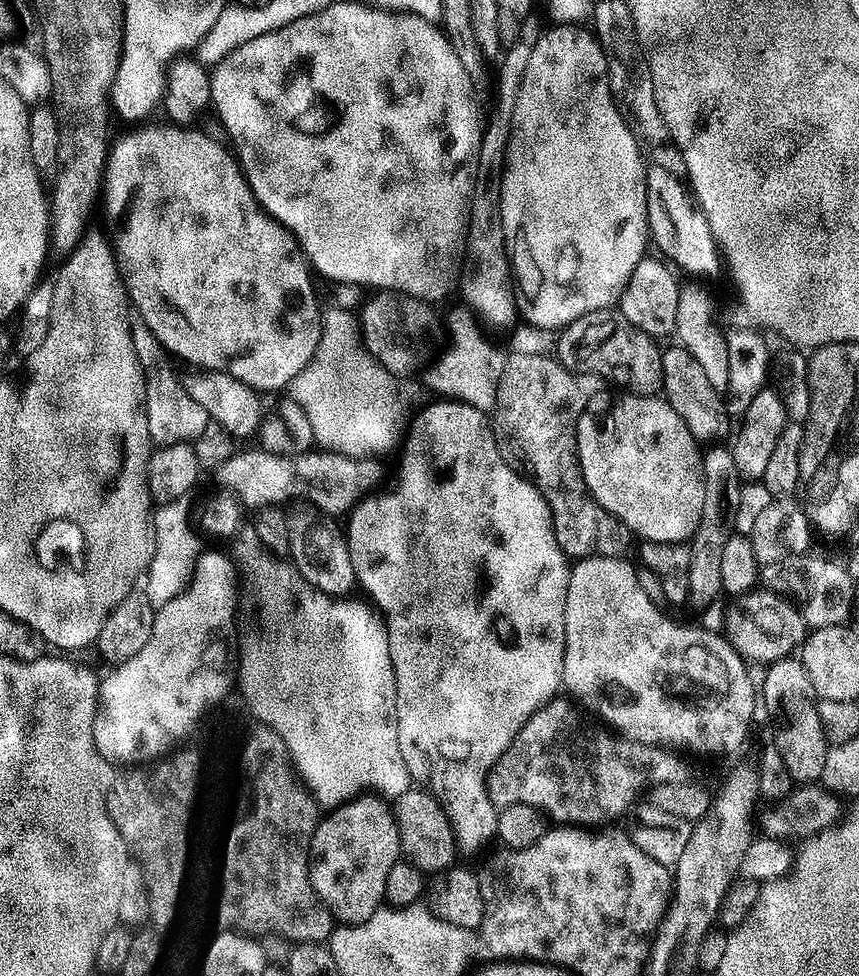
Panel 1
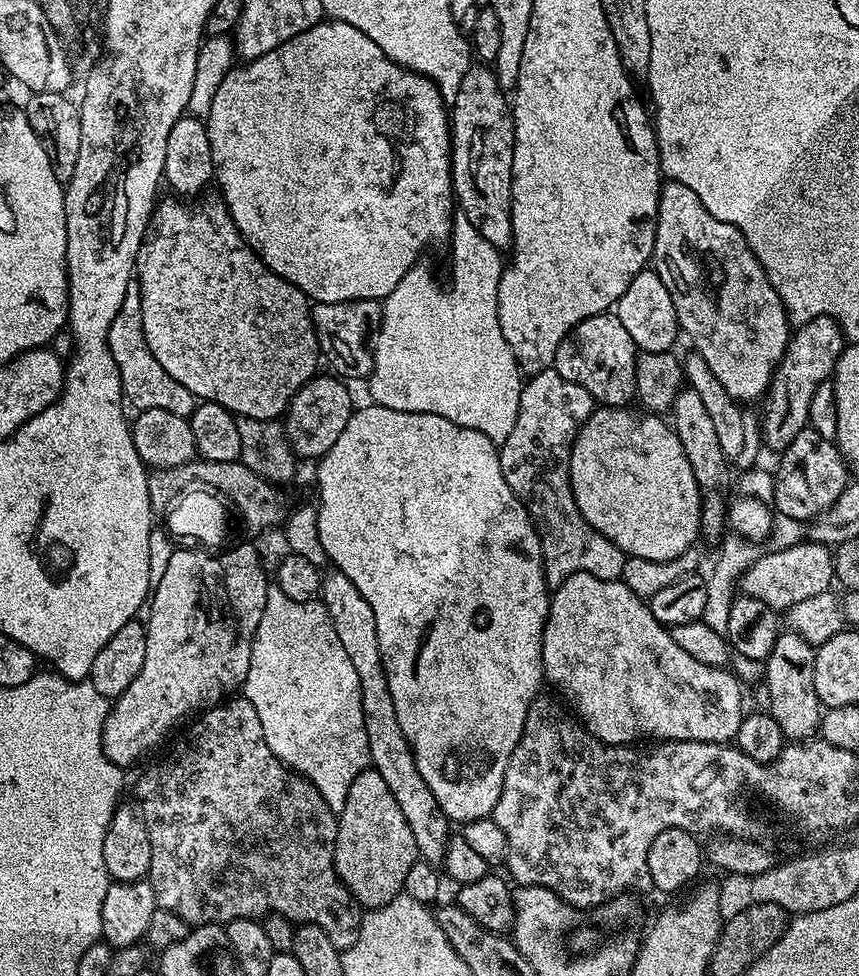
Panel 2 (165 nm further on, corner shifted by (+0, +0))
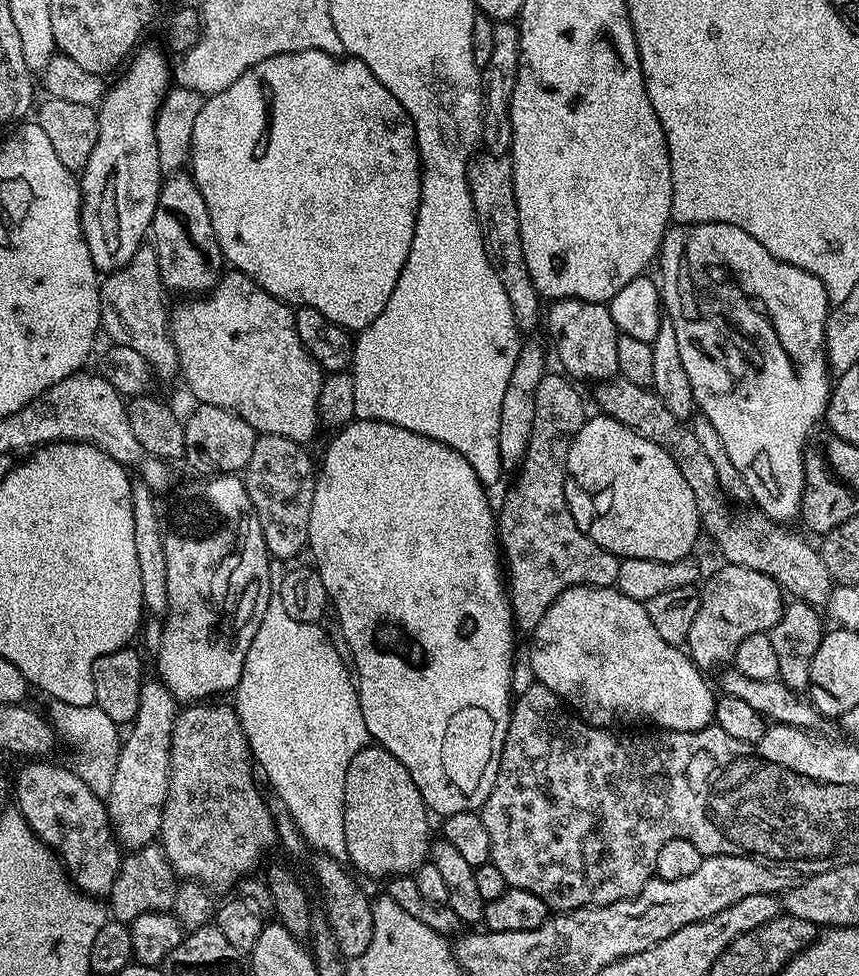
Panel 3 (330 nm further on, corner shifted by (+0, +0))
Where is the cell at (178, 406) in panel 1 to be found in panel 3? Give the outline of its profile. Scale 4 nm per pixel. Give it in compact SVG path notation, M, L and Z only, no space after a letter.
M141 246L132 255L130 262L126 262L126 266L115 268L101 279L100 327L105 333L108 331L109 341L128 346L131 350L138 350L157 377L160 375L162 379L170 380L177 377L180 363L170 331L170 312L167 307L164 309L164 296L166 297L166 289L158 270L158 254L155 247Z

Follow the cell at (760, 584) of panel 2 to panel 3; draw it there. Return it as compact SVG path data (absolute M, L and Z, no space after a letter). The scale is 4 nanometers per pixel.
M725 563L699 589L699 608L694 614L694 621L690 626L690 634L685 640L686 650L693 664L700 670L707 670L718 664L727 663L736 653L741 640L750 634L768 632L781 617L781 610L785 606L784 591L772 578L766 574L759 574L756 570L749 570L744 566L734 566Z

